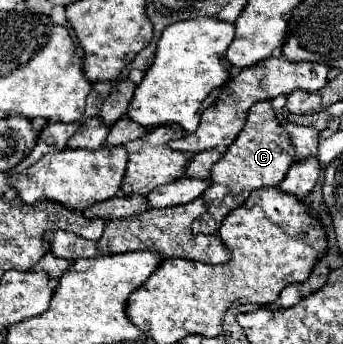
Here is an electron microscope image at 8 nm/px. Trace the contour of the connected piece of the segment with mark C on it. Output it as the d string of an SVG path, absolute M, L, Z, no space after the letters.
M257 102L249 110L249 120L241 130L241 136L229 146L223 158L213 166L213 172L211 172L213 184L203 194L207 202L207 214L203 214L193 222L193 234L199 234L199 232L215 234L223 218L231 210L239 208L253 190L261 186L277 186L285 178L293 162L295 162L293 144L289 140L289 134L279 124L271 102Z

